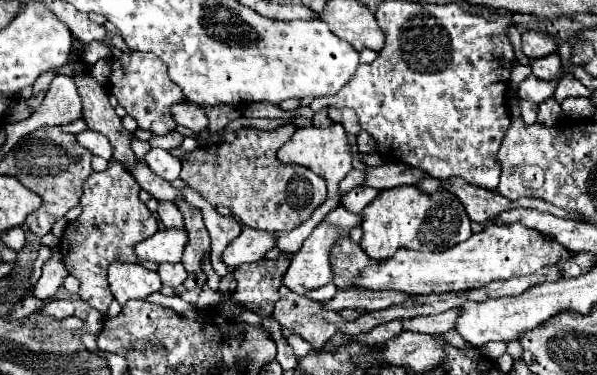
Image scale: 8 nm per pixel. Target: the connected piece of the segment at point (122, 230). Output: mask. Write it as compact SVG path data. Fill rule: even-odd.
M111 159L105 171L89 175L81 197L83 213L79 215L79 219L67 223L67 229L61 237L63 263L67 271L81 281L79 297L101 313L105 313L113 301L113 293L107 283L107 267L115 261L143 263L135 259L133 245L147 239L159 229L153 213L145 203L141 203L139 191L141 187L133 179L133 175L129 175L123 165Z

